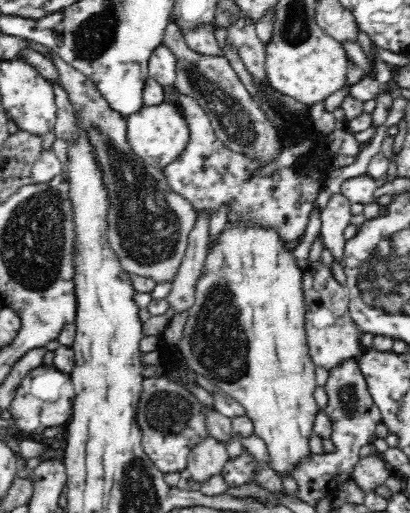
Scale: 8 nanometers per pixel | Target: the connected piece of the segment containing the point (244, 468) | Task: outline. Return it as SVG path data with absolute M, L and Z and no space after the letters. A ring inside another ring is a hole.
M243 446L241 454L229 457L218 474L229 487L251 482L256 484L256 474L260 469L260 464L261 462Z

